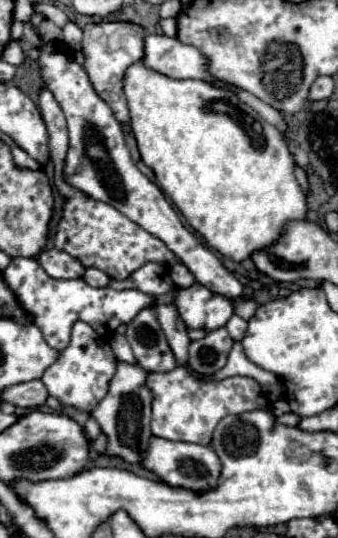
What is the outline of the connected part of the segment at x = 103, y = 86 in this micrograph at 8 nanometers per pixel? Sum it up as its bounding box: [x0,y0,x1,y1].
[83,21,145,125]

